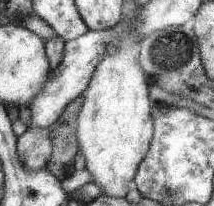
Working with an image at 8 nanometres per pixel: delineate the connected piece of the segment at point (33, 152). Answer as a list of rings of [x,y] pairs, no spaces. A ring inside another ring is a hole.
[[[28,128],[27,131],[19,137],[18,152],[20,162],[28,170],[42,170],[52,158],[52,136],[51,128]]]

